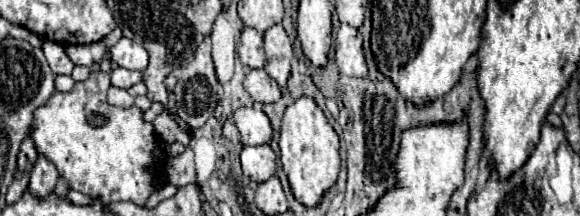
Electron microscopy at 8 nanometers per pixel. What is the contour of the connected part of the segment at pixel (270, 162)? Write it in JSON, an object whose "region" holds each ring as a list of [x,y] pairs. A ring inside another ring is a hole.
{"region":[[[268,144],[244,146],[240,160],[244,174],[254,182],[264,182],[276,172],[276,154]]]}

